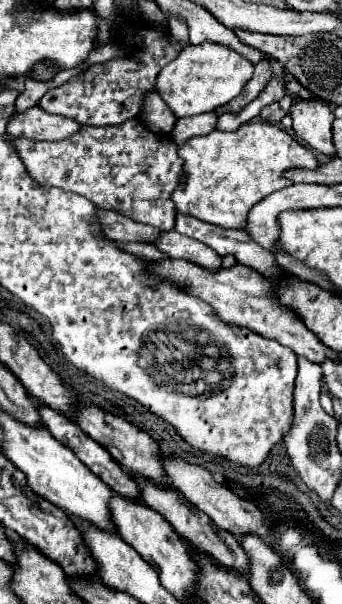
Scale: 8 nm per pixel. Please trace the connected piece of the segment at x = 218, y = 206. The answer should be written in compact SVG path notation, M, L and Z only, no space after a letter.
M262 121L244 123L236 131L212 131L204 137L192 137L178 147L178 153L184 159L184 175L172 193L176 213L188 213L226 229L242 229L252 205L292 185L282 177L286 169L318 167L310 149L300 145L284 129Z

